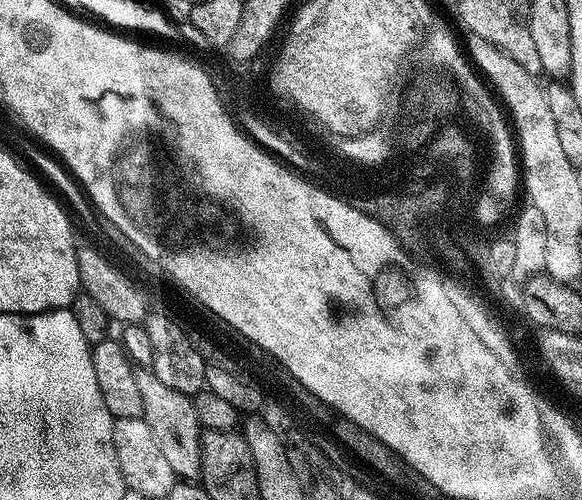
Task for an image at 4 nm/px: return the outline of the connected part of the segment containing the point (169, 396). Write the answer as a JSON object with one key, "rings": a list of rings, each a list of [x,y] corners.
{"rings":[[[151,371],[136,372],[137,388],[141,391],[143,421],[149,423],[149,431],[157,438],[157,444],[173,467],[176,478],[183,483],[195,483],[201,478],[201,426],[194,400],[161,383]]]}

